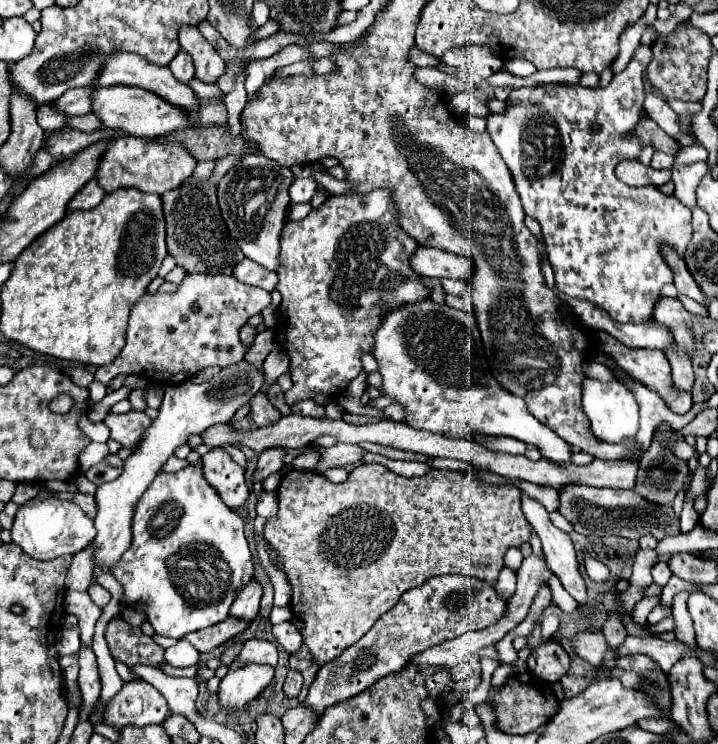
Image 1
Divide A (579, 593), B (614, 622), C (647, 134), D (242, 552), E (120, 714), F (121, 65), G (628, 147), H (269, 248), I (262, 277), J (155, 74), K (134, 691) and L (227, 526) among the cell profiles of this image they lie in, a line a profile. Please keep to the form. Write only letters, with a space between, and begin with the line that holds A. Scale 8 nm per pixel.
A
B
C
D L
E K
F J
G
H
I

